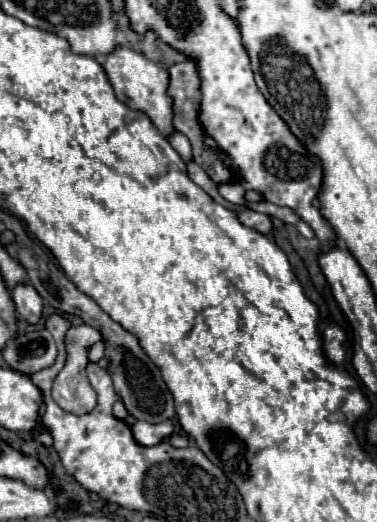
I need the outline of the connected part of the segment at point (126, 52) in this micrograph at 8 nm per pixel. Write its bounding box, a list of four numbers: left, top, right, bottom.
[103,46,175,136]

